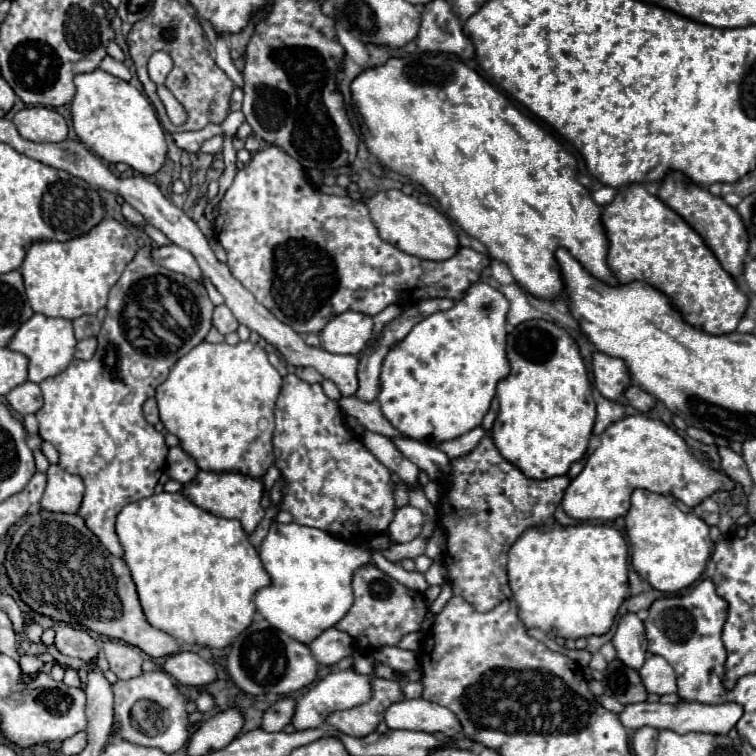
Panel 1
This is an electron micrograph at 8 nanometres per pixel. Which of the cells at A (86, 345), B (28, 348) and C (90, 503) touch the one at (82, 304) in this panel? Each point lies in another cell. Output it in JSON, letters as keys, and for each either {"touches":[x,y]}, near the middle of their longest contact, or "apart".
{"A":"apart","B":{"touches":[53,316]},"C":{"touches":[119,278]}}

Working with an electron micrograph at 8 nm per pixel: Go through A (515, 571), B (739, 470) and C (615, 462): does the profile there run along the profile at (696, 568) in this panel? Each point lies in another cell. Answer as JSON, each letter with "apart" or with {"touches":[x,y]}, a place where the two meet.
{"A":{"touches":[629,550]},"B":"apart","C":{"touches":[645,490]}}

